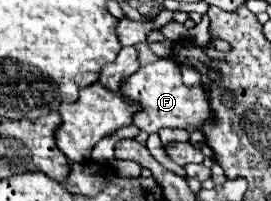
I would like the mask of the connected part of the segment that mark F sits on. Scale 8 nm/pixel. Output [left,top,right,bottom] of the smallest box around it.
[120,58,210,134]

